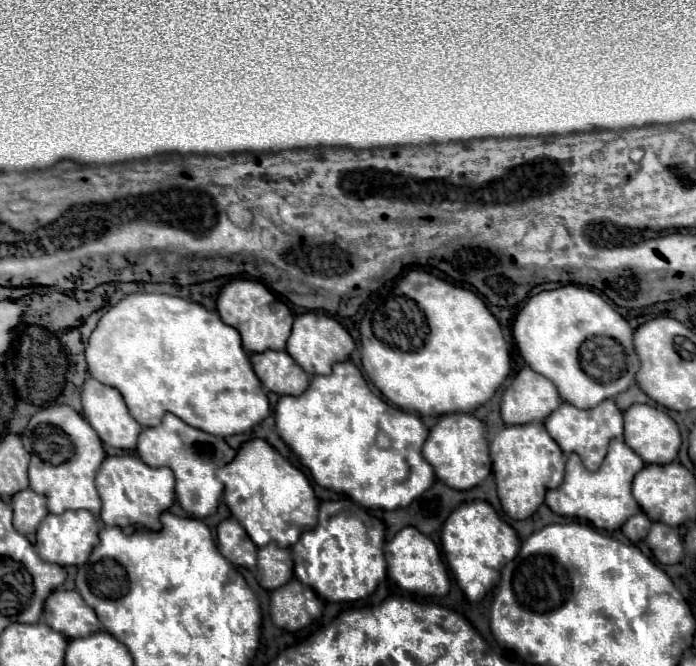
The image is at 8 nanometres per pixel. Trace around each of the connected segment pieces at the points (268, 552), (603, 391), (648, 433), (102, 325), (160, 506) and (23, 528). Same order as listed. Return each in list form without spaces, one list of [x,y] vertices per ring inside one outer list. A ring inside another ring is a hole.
[[[274,543],[258,549],[258,583],[264,589],[278,589],[294,575],[294,563],[290,549],[282,549]]]
[[[564,285],[530,297],[514,321],[512,333],[524,361],[540,375],[546,375],[546,379],[558,387],[560,397],[578,409],[592,409],[604,399],[614,399],[616,395],[624,393],[634,383],[640,367],[632,345],[634,331],[626,319],[618,315],[598,293],[578,285]],[[590,337],[596,337],[596,345],[598,339],[602,341],[602,337],[608,337],[612,339],[612,345],[618,345],[618,375],[612,379],[608,377],[608,381],[590,377],[580,367],[578,351],[580,345]]]
[[[632,405],[624,411],[624,441],[634,449],[644,463],[672,463],[678,457],[680,449],[680,431],[670,415],[650,405]]]
[[[164,293],[126,295],[100,317],[86,347],[86,363],[94,379],[120,391],[130,415],[134,415],[142,427],[156,427],[164,413],[174,413],[192,427],[230,437],[246,433],[270,413],[268,397],[254,375],[250,357],[242,349],[240,333],[222,323],[218,313],[208,311],[190,299]]]
[[[118,455],[106,457],[98,475],[96,489],[102,499],[104,525],[118,525],[124,531],[132,531],[134,523],[142,523],[150,529],[160,527],[160,513],[174,503],[174,475],[168,467],[148,467],[139,457]]]
[[[24,489],[12,497],[14,509],[14,529],[22,535],[36,533],[40,521],[48,515],[46,497],[34,493],[32,489]]]

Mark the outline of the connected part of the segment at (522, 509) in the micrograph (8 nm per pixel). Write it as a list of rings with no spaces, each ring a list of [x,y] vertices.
[[[542,423],[506,427],[490,443],[490,459],[498,499],[504,513],[512,519],[528,519],[544,503],[544,495],[548,489],[546,483],[552,477],[552,451],[558,451],[558,445],[548,435]]]

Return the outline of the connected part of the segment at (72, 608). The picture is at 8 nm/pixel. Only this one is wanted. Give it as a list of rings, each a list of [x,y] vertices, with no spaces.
[[[56,589],[54,593],[50,593],[44,607],[44,621],[68,639],[86,637],[100,631],[98,617],[94,615],[94,611],[90,611],[90,607],[86,607],[78,591]]]

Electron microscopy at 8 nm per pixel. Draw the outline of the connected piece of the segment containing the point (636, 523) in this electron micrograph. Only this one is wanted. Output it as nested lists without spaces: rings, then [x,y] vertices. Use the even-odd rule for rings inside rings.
[[[638,513],[634,517],[630,517],[624,527],[622,527],[622,533],[632,541],[632,543],[638,543],[642,541],[646,535],[648,535],[648,529],[650,529],[652,521],[644,515],[644,513]]]

